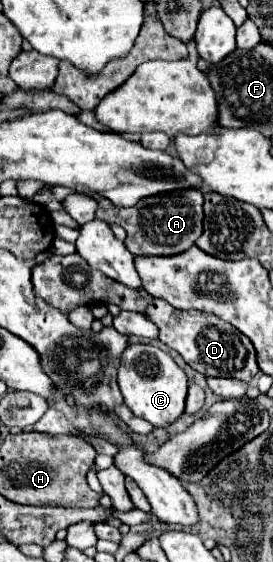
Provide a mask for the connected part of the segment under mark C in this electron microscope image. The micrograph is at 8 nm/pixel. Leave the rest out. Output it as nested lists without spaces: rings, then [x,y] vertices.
[[[136,343],[124,351],[118,369],[118,385],[128,409],[136,417],[150,421],[154,427],[168,427],[176,423],[184,413],[188,377],[168,353],[154,345]]]

